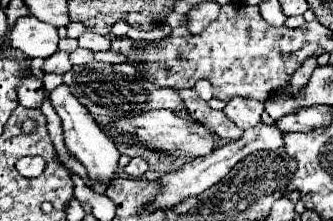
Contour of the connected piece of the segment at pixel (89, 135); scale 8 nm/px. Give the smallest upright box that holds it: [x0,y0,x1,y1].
[48,85,120,181]

